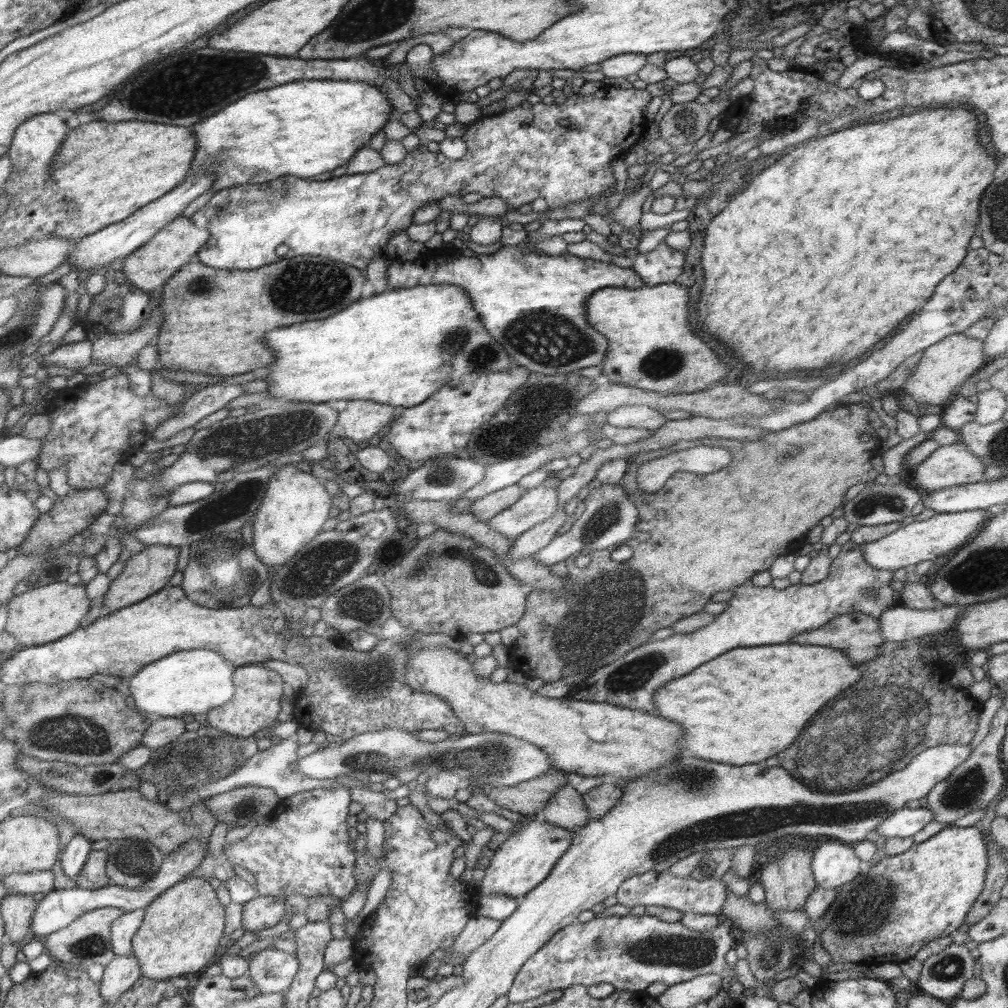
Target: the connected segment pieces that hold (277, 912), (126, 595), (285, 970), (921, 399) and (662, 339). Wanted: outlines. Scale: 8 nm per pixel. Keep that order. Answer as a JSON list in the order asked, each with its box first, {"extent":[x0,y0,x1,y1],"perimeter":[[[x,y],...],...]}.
[{"extent":[241,896,284,931],"perimeter":[[[262,896],[248,900],[242,905],[241,928],[245,931],[258,931],[271,928],[284,915],[284,897]]]},{"extent":[99,544,178,614],"perimeter":[[[153,544],[145,546],[137,554],[131,554],[129,559],[125,561],[120,574],[110,582],[107,592],[99,599],[102,614],[115,612],[124,606],[131,606],[131,604],[135,604],[161,590],[168,584],[169,578],[176,571],[178,552],[177,546]]]},{"extent":[246,946,299,994],"perimeter":[[[268,946],[250,954],[250,958],[246,974],[260,993],[273,994],[289,989],[299,966],[292,952]]]},{"extent":[901,333,987,407],"perimeter":[[[963,333],[949,334],[923,350],[913,372],[906,378],[901,388],[917,403],[923,403],[923,406],[933,404],[943,407],[956,396],[955,392],[964,380],[987,361],[981,340],[965,338]]]},{"extent":[586,282,727,395],"perimeter":[[[678,282],[636,289],[605,287],[586,298],[586,321],[607,338],[600,380],[666,395],[703,391],[727,372],[709,346],[687,328],[686,288]]]}]

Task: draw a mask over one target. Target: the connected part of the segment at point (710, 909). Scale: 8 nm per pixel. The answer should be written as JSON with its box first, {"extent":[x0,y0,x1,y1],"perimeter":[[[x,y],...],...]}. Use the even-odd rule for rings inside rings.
{"extent":[616,869,728,914],"perimeter":[[[668,869],[662,871],[648,870],[643,874],[633,875],[626,878],[616,890],[616,903],[623,906],[663,906],[682,913],[708,914],[719,913],[723,901],[726,899],[728,890],[719,879],[707,878],[695,880],[690,876],[676,877]]]}

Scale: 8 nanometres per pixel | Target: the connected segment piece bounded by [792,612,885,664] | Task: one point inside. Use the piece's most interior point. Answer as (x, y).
(859, 636)

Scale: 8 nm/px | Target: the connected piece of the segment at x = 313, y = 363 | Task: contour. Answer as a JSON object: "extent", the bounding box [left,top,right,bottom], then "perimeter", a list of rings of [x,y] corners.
{"extent":[263,285,513,406],"perimeter":[[[433,285],[414,286],[411,288],[395,289],[394,291],[383,291],[381,294],[373,294],[363,300],[353,301],[349,306],[346,306],[341,312],[327,316],[321,324],[321,320],[311,320],[311,322],[301,322],[301,324],[293,324],[287,328],[277,328],[277,330],[269,330],[269,334],[263,337],[263,343],[269,346],[272,350],[274,359],[272,360],[267,378],[268,393],[272,396],[271,399],[277,402],[313,402],[326,403],[327,400],[367,400],[379,403],[387,403],[391,406],[415,406],[417,402],[423,402],[431,393],[434,393],[440,386],[443,386],[450,380],[459,378],[459,376],[467,373],[476,373],[483,371],[497,372],[505,370],[513,366],[512,360],[505,350],[495,342],[494,338],[484,329],[483,323],[480,321],[480,316],[473,310],[469,297],[463,292],[462,288],[454,285]]]}

